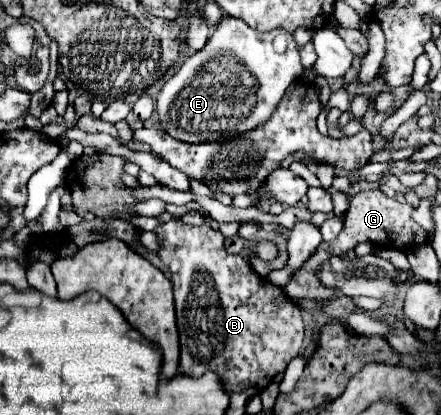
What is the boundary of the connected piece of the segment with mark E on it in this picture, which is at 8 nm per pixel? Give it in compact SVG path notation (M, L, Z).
M225 16L217 26L217 30L213 32L213 36L209 38L207 46L197 54L189 56L179 68L179 72L169 82L165 82L157 98L161 126L165 128L165 132L187 144L221 142L223 138L241 136L249 130L263 126L271 118L285 90L301 74L303 74L303 66L299 62L295 38L291 34L281 30L259 32L247 26L243 20Z

